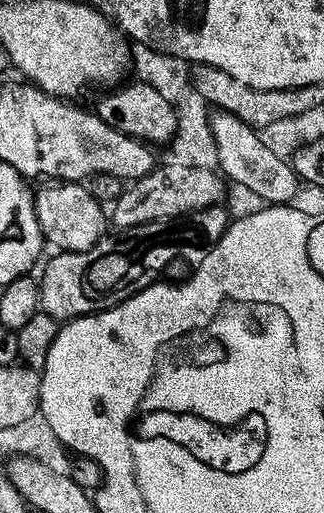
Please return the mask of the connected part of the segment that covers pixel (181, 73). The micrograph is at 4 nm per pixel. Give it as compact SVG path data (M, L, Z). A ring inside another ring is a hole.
M137 42L132 43L129 56L133 72L135 68L136 79L152 86L157 94L162 95L166 101L175 106L178 114L178 129L169 146L169 151L173 154L172 161L179 166L189 166L195 169L216 169L218 154L214 136L210 132L207 103L202 91L192 86L190 63L177 55L167 55Z

